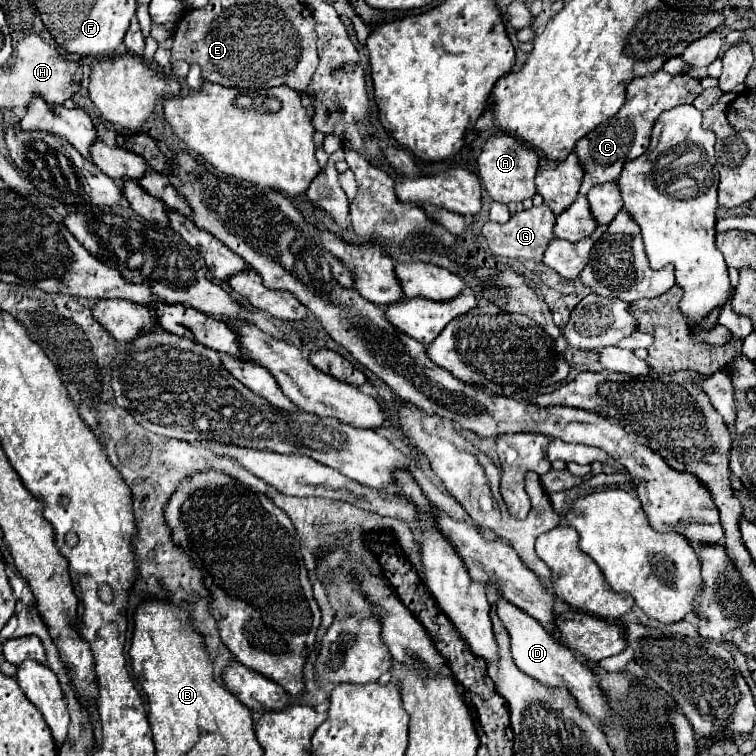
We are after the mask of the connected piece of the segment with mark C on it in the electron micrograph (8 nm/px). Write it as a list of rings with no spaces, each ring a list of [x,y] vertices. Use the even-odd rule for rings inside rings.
[[[662,69],[658,73],[650,73],[650,75],[630,81],[630,85],[626,87],[626,103],[612,117],[612,121],[598,125],[594,131],[590,131],[586,137],[582,137],[576,143],[574,153],[578,155],[580,165],[584,169],[580,193],[586,195],[590,191],[590,187],[594,187],[594,185],[616,181],[624,167],[624,161],[636,159],[648,149],[650,131],[652,131],[652,125],[658,119],[658,115],[664,113],[666,109],[672,109],[672,107],[678,107],[684,103],[692,103],[702,91],[704,89],[698,79],[694,79],[686,73],[668,75]]]

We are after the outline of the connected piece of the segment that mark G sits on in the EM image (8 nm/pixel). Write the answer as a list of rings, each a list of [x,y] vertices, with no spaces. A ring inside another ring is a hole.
[[[540,205],[540,207],[532,207],[528,211],[518,211],[510,217],[508,223],[484,223],[482,227],[482,235],[490,247],[490,251],[494,255],[502,257],[516,257],[516,259],[532,259],[532,261],[542,261],[542,253],[546,249],[546,245],[554,239],[554,233],[552,233],[552,227],[554,227],[554,213],[546,207],[546,205]]]

